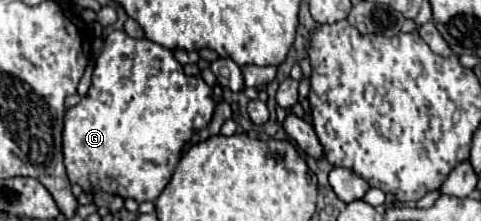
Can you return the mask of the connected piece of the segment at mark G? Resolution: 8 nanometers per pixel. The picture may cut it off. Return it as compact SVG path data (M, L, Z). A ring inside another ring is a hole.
M113 30L105 38L105 48L95 64L87 96L65 112L63 156L71 184L79 184L89 194L103 190L115 192L121 198L135 198L137 202L155 202L169 184L191 136L209 124L215 110L211 94L211 86L201 76L187 76L183 72L171 50L145 38L135 40L123 30Z

